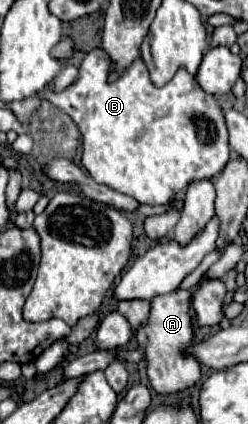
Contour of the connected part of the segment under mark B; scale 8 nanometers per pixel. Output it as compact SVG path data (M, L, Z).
M93 48L87 52L79 66L79 76L63 92L53 96L55 106L71 116L79 126L83 136L83 158L81 164L87 168L89 176L107 184L109 188L135 198L141 204L167 204L171 196L185 190L191 180L213 178L219 174L219 168L229 160L229 134L221 108L221 100L213 94L207 94L185 68L179 68L177 74L161 88L153 86L149 70L139 56L115 82L109 82L111 58L103 48Z

